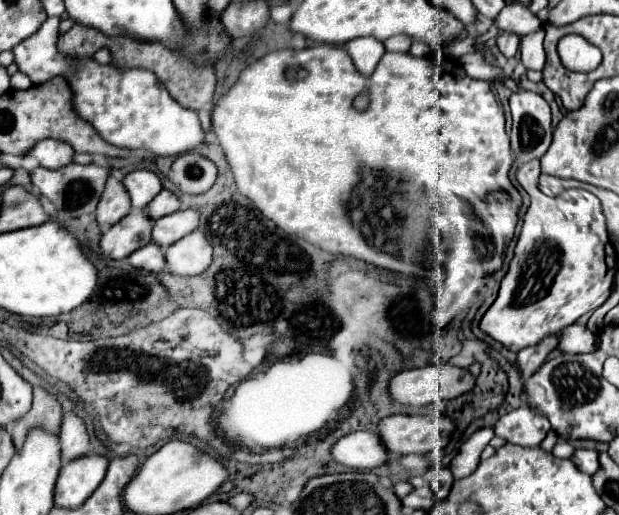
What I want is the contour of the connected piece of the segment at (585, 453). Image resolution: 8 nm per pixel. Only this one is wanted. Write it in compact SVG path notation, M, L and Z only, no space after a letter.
M578 449L572 457L572 461L576 463L576 467L580 467L580 471L588 473L588 475L594 475L600 467L598 463L598 453L592 451L592 449Z

